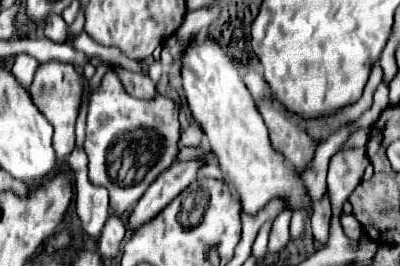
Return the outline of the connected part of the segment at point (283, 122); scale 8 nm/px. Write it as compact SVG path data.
M271 99L259 103L259 113L269 129L271 147L287 157L285 161L291 165L307 167L315 151L315 143L307 137L307 133L293 119L287 119L283 111L277 111Z

